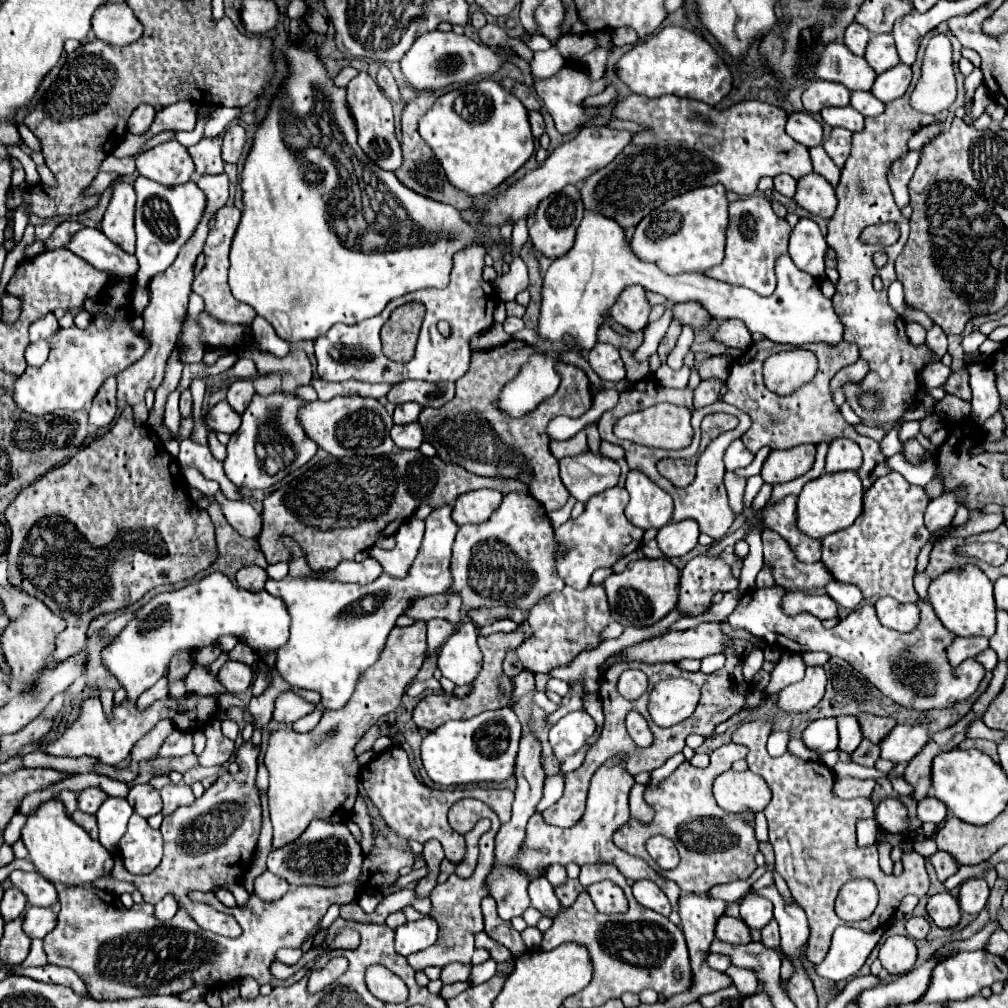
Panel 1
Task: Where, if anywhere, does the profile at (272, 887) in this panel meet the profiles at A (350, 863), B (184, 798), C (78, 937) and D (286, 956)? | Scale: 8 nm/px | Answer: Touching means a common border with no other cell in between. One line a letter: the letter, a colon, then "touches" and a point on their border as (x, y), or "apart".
A: touches (281, 877)
B: apart
C: touches (273, 900)
D: apart

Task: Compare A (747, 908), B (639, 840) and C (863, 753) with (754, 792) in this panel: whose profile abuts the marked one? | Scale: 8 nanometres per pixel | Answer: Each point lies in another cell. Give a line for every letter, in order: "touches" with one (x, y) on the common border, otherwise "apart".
A: apart
B: touches (717, 802)
C: apart

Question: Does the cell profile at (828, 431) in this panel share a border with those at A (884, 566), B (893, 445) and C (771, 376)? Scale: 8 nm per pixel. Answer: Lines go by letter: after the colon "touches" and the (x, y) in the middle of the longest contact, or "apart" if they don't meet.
A: touches (877, 479)
B: touches (882, 451)
C: touches (763, 380)

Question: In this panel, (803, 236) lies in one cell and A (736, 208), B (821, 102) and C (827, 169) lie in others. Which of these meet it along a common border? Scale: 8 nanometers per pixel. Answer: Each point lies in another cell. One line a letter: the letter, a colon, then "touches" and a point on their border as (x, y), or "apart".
A: touches (788, 239)
B: apart
C: apart

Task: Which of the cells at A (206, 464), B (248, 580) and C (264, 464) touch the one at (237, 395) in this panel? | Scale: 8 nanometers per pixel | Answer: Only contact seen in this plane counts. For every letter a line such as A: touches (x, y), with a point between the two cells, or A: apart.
A: apart
B: apart
C: touches (249, 403)

